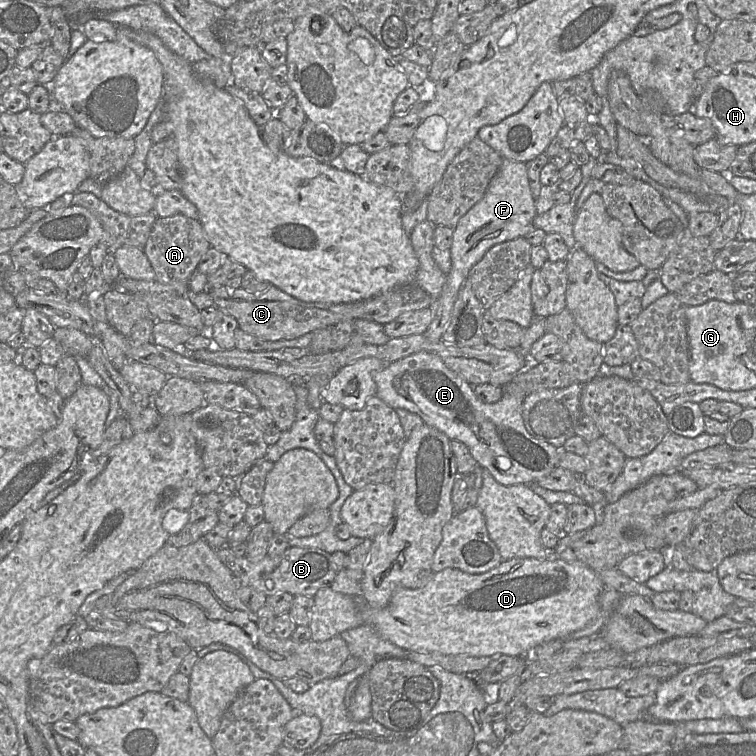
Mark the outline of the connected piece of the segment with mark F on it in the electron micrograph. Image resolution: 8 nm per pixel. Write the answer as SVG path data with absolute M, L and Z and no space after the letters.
M504 159L500 169L490 181L484 197L460 218L454 228L453 243L450 249L452 268L447 274L439 298L429 307L432 312L432 321L424 333L429 341L433 343L442 341L442 336L450 322L458 293L472 267L494 245L518 237L525 237L527 233L534 229L533 220L536 215L536 199L530 189L527 164Z

